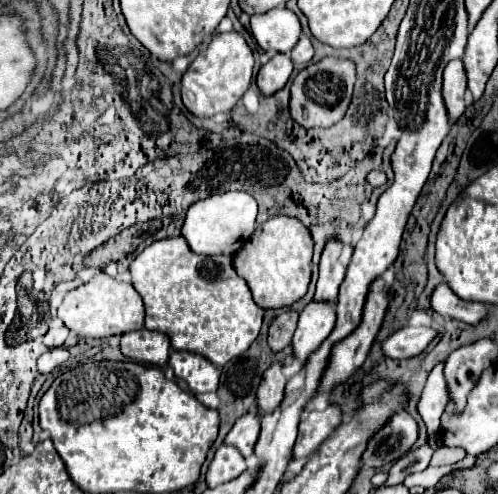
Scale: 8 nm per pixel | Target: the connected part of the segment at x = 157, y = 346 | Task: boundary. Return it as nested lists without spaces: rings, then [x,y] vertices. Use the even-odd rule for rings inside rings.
[[[129,331],[121,337],[121,351],[127,359],[165,367],[169,361],[169,337],[161,331]]]

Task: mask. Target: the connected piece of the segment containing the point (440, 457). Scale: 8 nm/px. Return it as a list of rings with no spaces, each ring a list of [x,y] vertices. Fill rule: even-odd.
[[[439,447],[431,459],[431,467],[443,467],[443,465],[455,465],[465,457],[463,449],[449,449],[449,447]]]

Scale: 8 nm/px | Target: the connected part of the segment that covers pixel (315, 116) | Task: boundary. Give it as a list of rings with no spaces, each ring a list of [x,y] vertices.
[[[325,57],[303,69],[291,85],[289,113],[301,127],[331,127],[343,119],[355,85],[355,65],[347,59]]]

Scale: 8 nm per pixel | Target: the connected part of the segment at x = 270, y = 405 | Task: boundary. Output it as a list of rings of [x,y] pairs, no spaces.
[[[273,363],[261,379],[259,391],[257,391],[257,407],[259,413],[267,413],[279,407],[283,393],[285,393],[285,385],[287,385],[287,377],[283,375],[283,365],[281,363]]]

